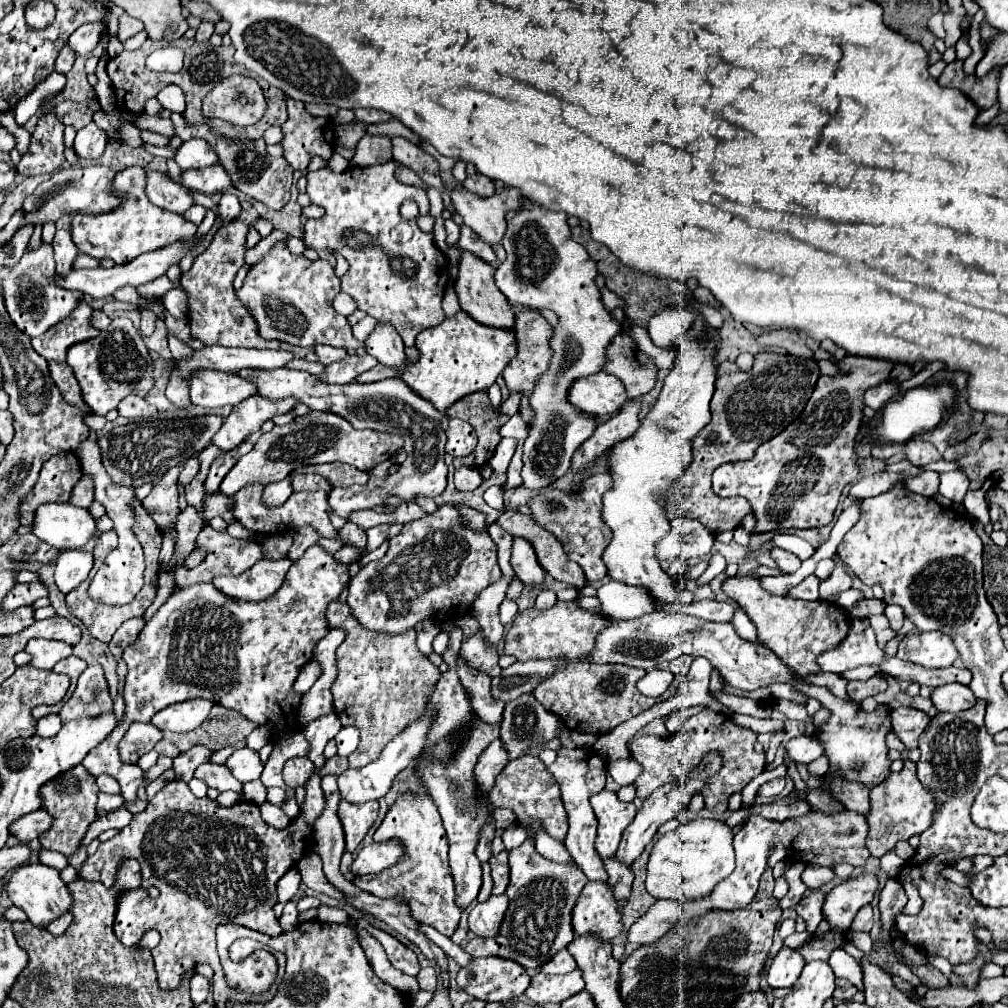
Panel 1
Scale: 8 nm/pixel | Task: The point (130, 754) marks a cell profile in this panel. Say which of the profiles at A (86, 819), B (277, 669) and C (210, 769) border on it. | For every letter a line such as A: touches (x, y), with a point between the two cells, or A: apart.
A: apart
B: touches (121, 740)
C: apart

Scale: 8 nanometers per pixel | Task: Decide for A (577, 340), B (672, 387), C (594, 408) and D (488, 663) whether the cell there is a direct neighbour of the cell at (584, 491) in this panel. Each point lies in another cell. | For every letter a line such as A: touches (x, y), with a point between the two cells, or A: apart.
A: touches (543, 487)
B: touches (607, 525)
C: apart
D: apart

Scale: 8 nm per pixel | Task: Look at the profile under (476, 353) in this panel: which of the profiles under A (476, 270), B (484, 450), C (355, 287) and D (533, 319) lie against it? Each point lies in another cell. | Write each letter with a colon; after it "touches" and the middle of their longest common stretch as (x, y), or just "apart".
A: touches (482, 322)
B: touches (464, 396)
C: touches (426, 328)
D: touches (516, 353)

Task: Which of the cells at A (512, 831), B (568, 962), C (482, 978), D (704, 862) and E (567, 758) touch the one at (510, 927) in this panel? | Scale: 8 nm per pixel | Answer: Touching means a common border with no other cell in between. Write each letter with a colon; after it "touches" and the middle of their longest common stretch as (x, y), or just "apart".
A: touches (518, 845)
B: touches (551, 958)
C: touches (504, 958)
D: apart
E: touches (582, 872)

